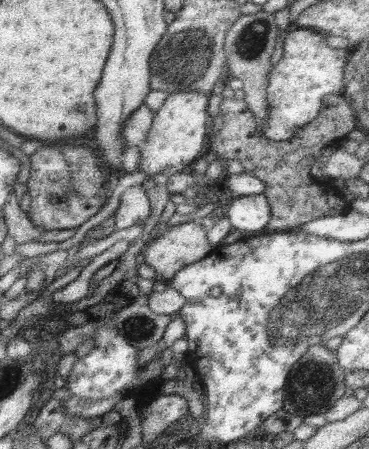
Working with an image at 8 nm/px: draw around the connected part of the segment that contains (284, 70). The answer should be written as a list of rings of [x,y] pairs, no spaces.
[[[299,28],[286,33],[282,49],[281,57],[268,74],[268,111],[260,126],[263,136],[272,141],[289,140],[297,127],[319,114],[325,95],[343,92],[343,71],[350,54],[350,49],[329,47],[324,34]]]

